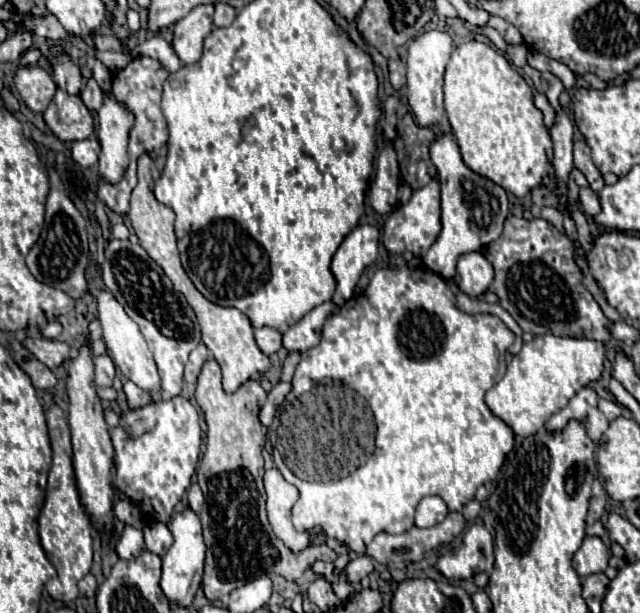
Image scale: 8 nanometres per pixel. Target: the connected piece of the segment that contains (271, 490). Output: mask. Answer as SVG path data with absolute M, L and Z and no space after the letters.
M268 469L264 475L266 487L266 511L268 521L274 533L288 545L288 547L310 547L310 545L324 545L326 535L320 527L312 531L296 531L290 521L290 509L298 499L298 489L288 483L276 469Z

